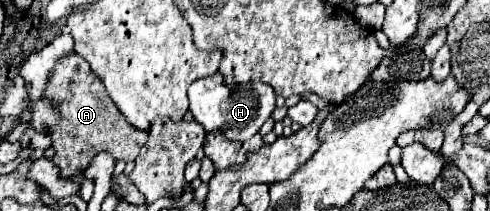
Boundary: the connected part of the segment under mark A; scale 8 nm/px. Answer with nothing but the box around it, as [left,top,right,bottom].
[44,53,148,177]

